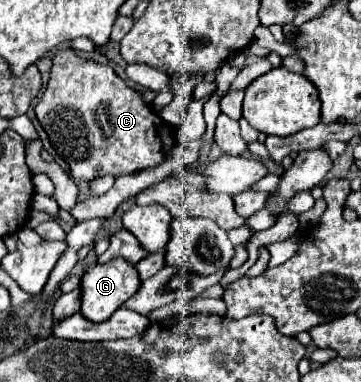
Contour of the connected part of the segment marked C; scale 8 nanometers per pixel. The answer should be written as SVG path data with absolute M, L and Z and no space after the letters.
M70 48L58 50L54 54L48 86L38 104L34 106L34 112L42 128L46 130L54 150L68 162L74 180L94 180L98 174L122 176L152 168L164 162L178 144L174 138L174 128L168 126L134 88L130 88L122 78L118 78L108 64L84 60Z

